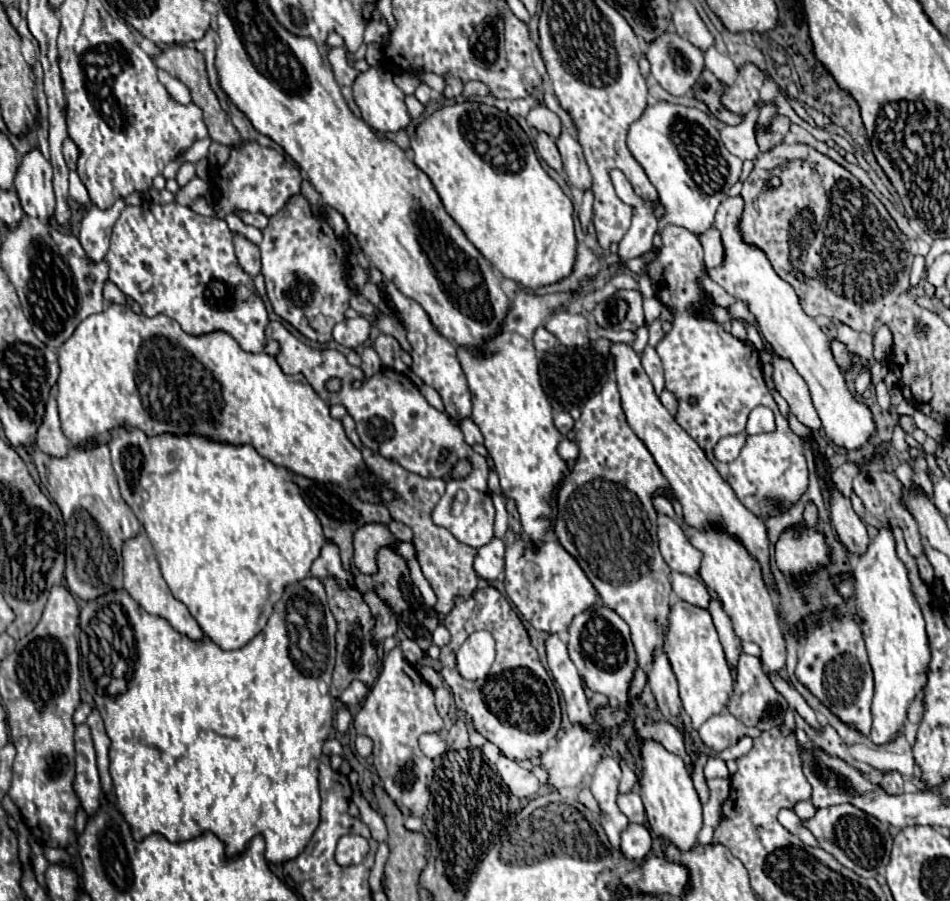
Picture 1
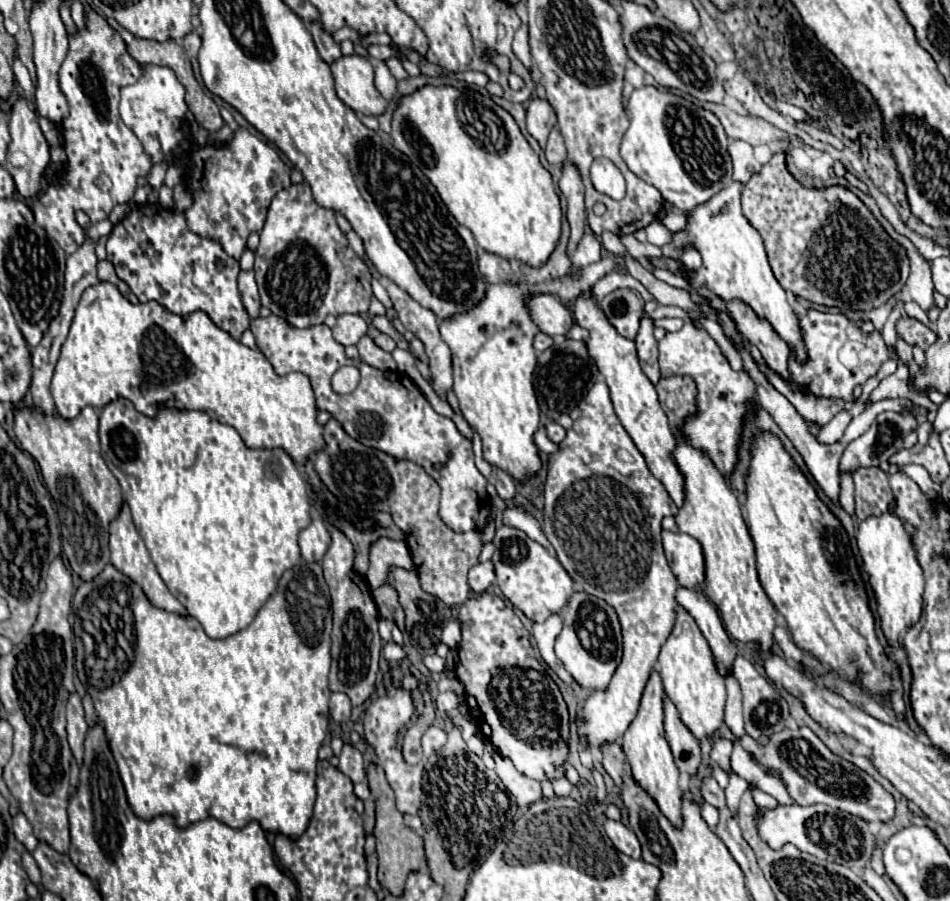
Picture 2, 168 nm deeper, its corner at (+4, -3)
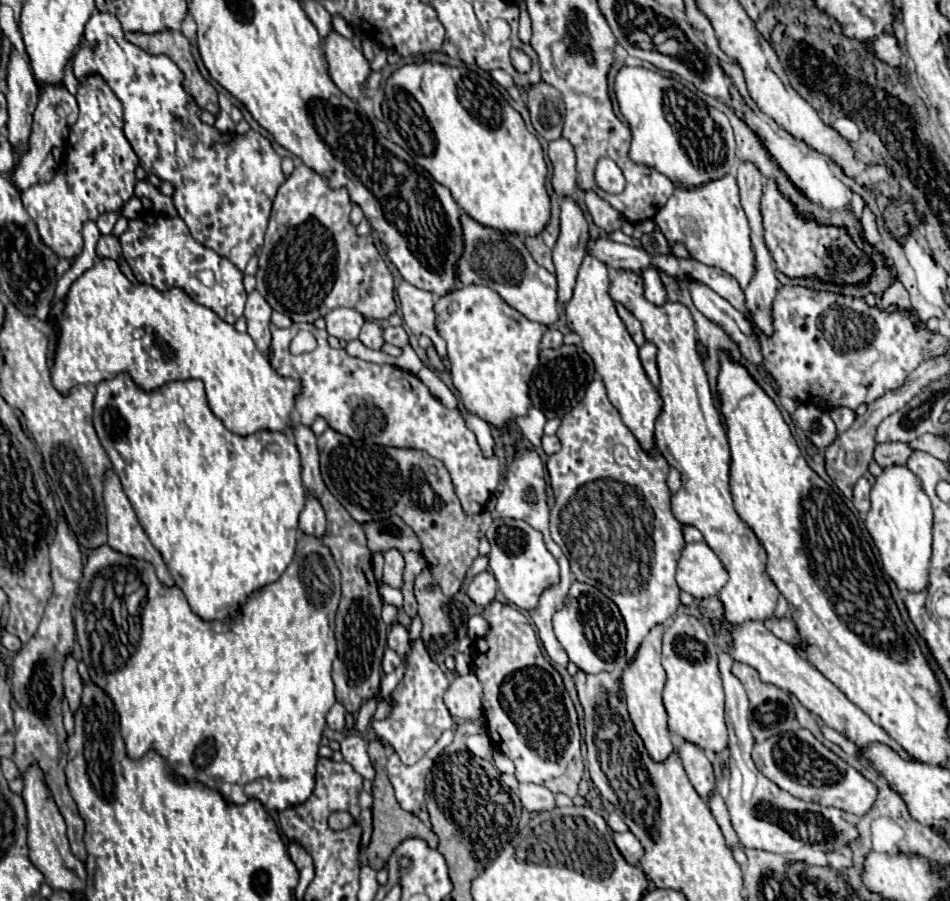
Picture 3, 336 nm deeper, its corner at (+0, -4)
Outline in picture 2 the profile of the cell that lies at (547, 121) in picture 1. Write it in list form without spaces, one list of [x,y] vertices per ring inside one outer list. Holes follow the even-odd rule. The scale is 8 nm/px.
[[[556,127],[550,133],[548,143],[546,143],[546,159],[548,159],[550,165],[560,167],[560,169],[566,165],[566,147],[564,147],[562,135],[560,135],[560,131]]]

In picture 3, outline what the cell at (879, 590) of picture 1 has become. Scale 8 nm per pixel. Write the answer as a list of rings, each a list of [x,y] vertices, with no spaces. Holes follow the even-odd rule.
[[[892,466],[876,478],[872,488],[872,508],[866,528],[880,552],[884,572],[896,582],[900,592],[922,592],[930,578],[932,556],[932,508],[920,488],[918,478],[906,466]]]

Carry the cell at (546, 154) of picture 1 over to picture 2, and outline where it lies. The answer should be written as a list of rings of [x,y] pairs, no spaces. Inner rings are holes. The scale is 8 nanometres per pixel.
[[[540,97],[532,99],[526,109],[526,127],[542,147],[546,145],[548,133],[554,129],[554,125],[556,125],[556,111],[552,109],[552,105]]]

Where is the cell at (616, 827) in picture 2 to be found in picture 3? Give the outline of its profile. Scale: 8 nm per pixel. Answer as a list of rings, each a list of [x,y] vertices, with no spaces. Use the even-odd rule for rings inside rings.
[[[628,830],[628,832],[616,832],[614,834],[614,842],[620,850],[620,854],[634,866],[638,866],[644,850],[642,850],[642,844],[638,842],[638,838]]]

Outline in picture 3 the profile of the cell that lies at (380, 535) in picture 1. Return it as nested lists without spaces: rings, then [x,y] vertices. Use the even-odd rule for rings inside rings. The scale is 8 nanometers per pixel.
[[[388,550],[384,552],[384,576],[382,576],[382,584],[388,584],[392,588],[400,588],[402,586],[402,572],[404,572],[404,558],[398,550]]]

